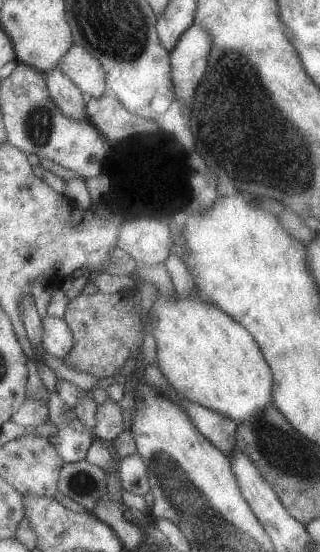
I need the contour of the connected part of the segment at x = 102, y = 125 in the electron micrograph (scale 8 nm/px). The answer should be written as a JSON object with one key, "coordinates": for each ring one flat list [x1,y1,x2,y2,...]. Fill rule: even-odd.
{"coordinates":[[109,92,103,98,88,97,90,120,112,142,123,142,139,134,157,134,161,132,159,123,131,112,127,105,114,93]]}

